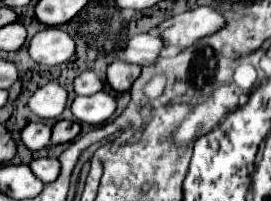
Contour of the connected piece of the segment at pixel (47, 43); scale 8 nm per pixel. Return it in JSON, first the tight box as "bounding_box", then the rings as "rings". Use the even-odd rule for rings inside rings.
{"bounding_box":[28,27,74,65],"rings":[[[46,27],[30,39],[28,53],[40,65],[60,65],[74,55],[74,41],[66,31]]]}

